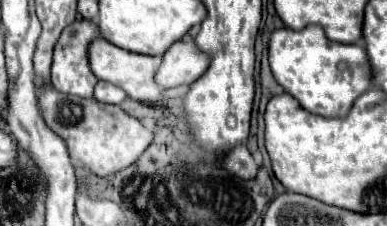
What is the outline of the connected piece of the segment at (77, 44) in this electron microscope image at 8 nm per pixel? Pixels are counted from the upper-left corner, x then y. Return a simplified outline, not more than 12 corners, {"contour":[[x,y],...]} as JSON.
{"contour":[[94,22],[62,30],[52,60],[58,92],[90,98],[96,76],[88,68]]}

